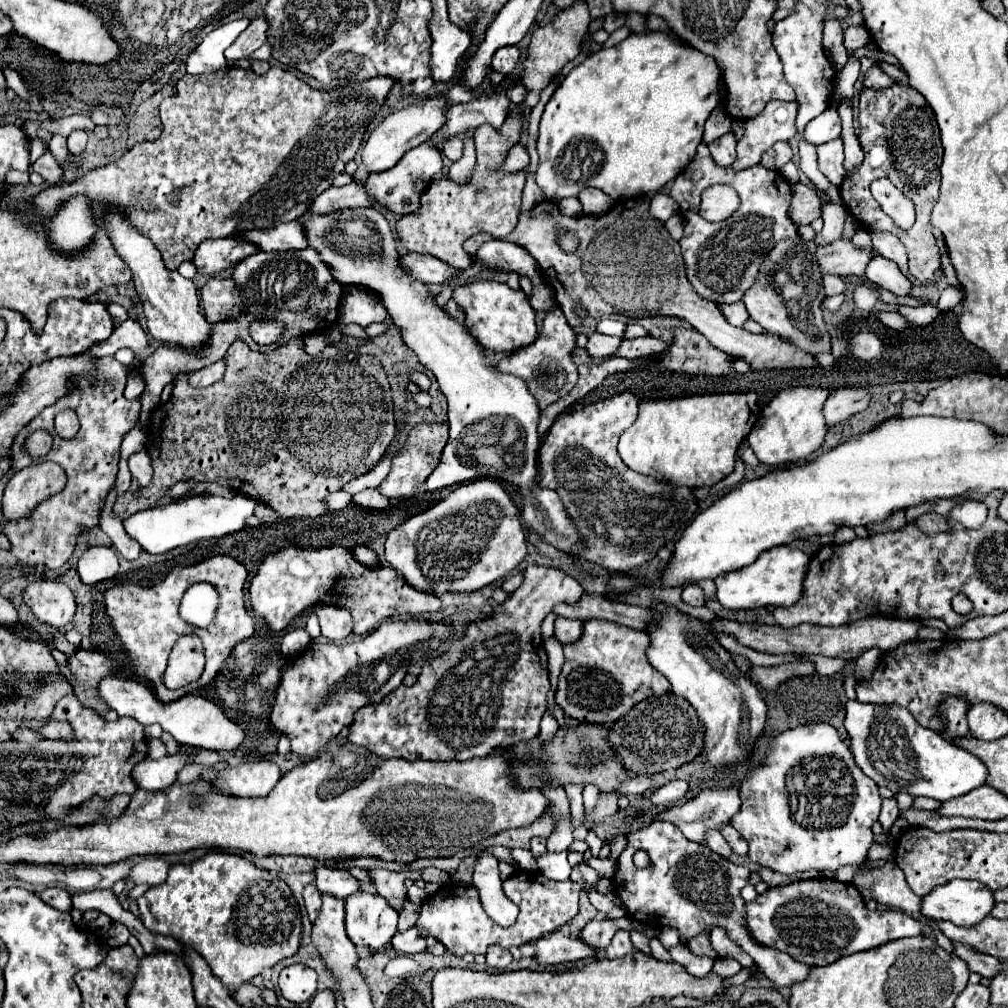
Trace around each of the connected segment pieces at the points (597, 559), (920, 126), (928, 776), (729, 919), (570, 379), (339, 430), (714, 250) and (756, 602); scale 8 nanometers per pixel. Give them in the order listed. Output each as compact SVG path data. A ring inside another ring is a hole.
M633 393L613 395L611 399L601 399L585 407L575 405L569 413L563 413L551 425L539 451L541 485L561 495L561 501L565 501L569 517L573 517L577 529L581 529L581 533L589 543L585 547L577 545L575 555L611 571L629 571L633 567L643 565L645 561L655 559L657 551L663 545L677 541L681 537L681 533L697 513L695 489L675 487L669 483L663 485L653 477L639 475L621 461L617 453L617 441L619 435L635 421L635 417L637 417L637 399Z
M895 83L893 87L881 91L863 89L859 99L859 125L861 125L859 143L865 151L865 159L859 169L847 173L841 185L843 203L861 227L895 233L907 249L911 275L917 277L919 281L931 281L941 269L939 249L931 233L933 225L929 215L939 197L939 165L943 157L943 145L933 109L919 91L901 83ZM879 177L887 177L897 189L901 189L915 203L917 221L911 229L907 231L899 229L893 223L893 219L887 217L881 211L879 203L873 199L869 185L873 179Z
M847 701L845 729L851 739L851 753L855 765L865 771L877 785L889 787L893 793L905 791L911 795L925 795L939 801L961 797L971 789L985 785L987 769L939 733L921 727L913 715L901 705L875 705L861 701Z
M655 821L655 825L649 825L647 829L629 833L627 839L629 847L619 857L619 869L613 877L613 891L627 907L631 919L641 921L653 929L675 927L679 929L681 937L693 937L693 933L701 933L701 929L711 931L713 925L721 925L729 939L747 951L759 971L779 989L791 987L809 975L809 967L805 963L799 963L777 949L753 945L753 941L745 937L745 929L741 929L745 901L741 899L739 891L749 883L747 867L719 857L703 843L689 841L681 829L677 829L677 825L667 821ZM637 849L647 851L651 861L649 867L637 869L633 865L633 855Z
M551 307L543 317L539 337L533 341L533 345L515 351L509 357L503 357L497 363L497 369L501 373L511 373L511 375L525 379L525 383L529 385L529 391L535 395L539 407L545 409L547 405L565 397L573 389L577 375L579 375L577 365L571 359L575 349L577 349L577 333L567 325L561 309Z
M301 337L291 339L287 345L279 345L275 349L269 351L251 351L247 343L243 341L235 341L227 355L225 355L225 375L221 381L205 387L205 389L195 389L189 385L189 379L185 373L179 373L173 381L173 391L171 391L171 399L167 403L163 403L161 407L155 407L155 411L151 413L151 421L149 421L149 429L147 429L147 443L145 443L145 451L151 457L151 465L153 465L153 479L151 483L143 489L141 497L133 497L135 489L139 487L139 483L133 479L131 487L127 489L127 493L119 495L117 503L115 503L115 515L119 515L121 519L141 511L141 509L149 509L153 507L159 499L165 497L165 493L177 483L177 481L213 481L219 483L223 487L233 489L235 493L247 495L259 503L265 503L269 507L273 507L283 519L291 519L291 517L319 517L325 513L325 505L323 505L323 497L331 491L339 491L345 483L349 483L351 479L365 475L371 467L375 467L379 463L379 459L385 455L389 443L395 437L395 417L393 417L393 403L391 403L391 389L389 389L389 381L387 375L383 371L383 365L377 361L377 357L371 355L359 355L359 353L351 353L345 349L339 349L335 345L325 347L321 353L317 355L309 355L303 351L305 343Z
M703 143L697 147L693 161L675 179L671 197L679 203L681 213L687 219L685 235L679 241L687 279L701 297L713 303L741 301L743 293L753 285L753 277L757 277L761 257L765 257L777 241L797 235L797 227L787 213L791 203L791 185L777 171L769 171L763 165L753 165L743 171L719 167ZM713 183L731 185L741 197L741 207L733 217L729 217L729 221L709 223L699 217L701 193Z
M785 545L771 549L765 557L759 557L757 563L733 571L721 573L715 579L717 585L717 599L725 609L759 609L759 607L791 607L801 599L803 593L803 579L809 569L809 555L797 547Z

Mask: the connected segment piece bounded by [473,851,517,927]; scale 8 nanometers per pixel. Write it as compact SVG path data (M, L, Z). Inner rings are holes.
M487 851L477 853L473 885L479 889L485 913L501 927L513 925L517 919L517 905L513 905L513 901L509 901L501 889L499 859L495 855Z

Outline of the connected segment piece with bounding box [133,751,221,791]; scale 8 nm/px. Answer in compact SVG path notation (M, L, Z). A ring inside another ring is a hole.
M177 751L173 755L167 755L163 759L145 759L137 769L133 769L133 779L137 781L137 787L147 791L159 791L177 781L179 771L189 763L201 763L201 765L215 765L219 763L219 753L213 751Z

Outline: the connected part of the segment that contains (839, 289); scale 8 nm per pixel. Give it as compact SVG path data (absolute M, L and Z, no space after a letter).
M824 274L823 275L823 288L825 297L844 293L846 285L841 280L840 276Z

